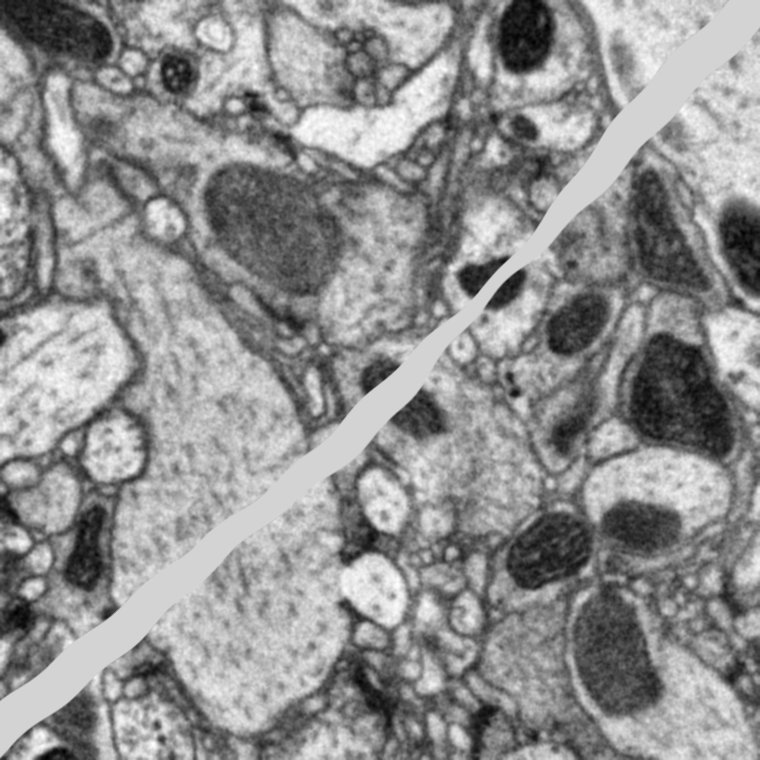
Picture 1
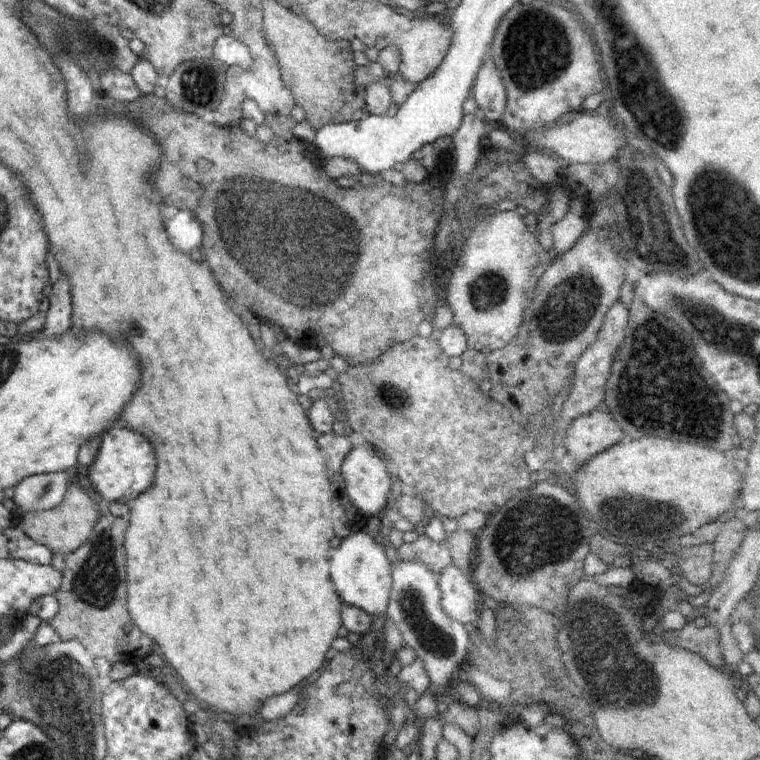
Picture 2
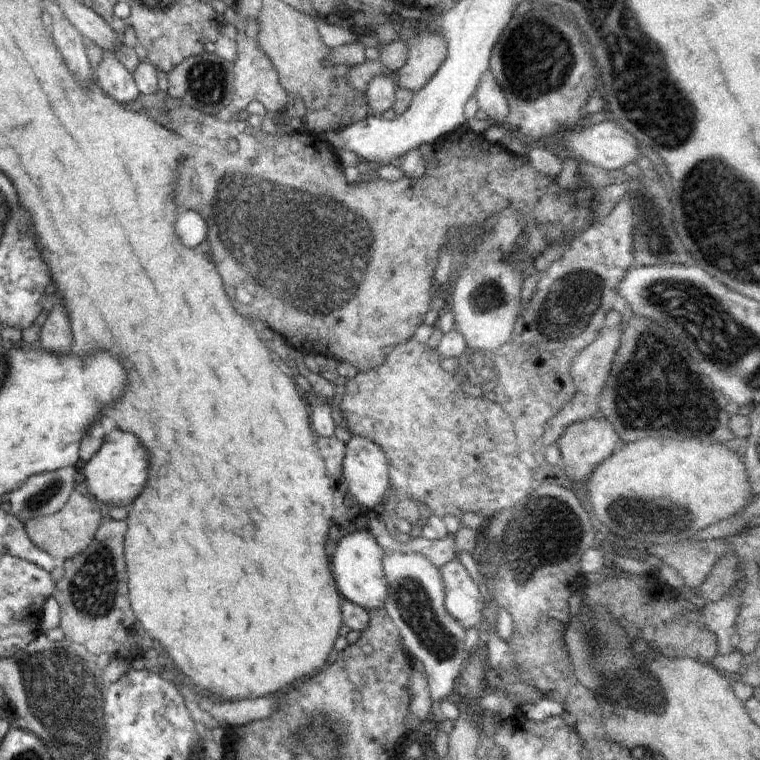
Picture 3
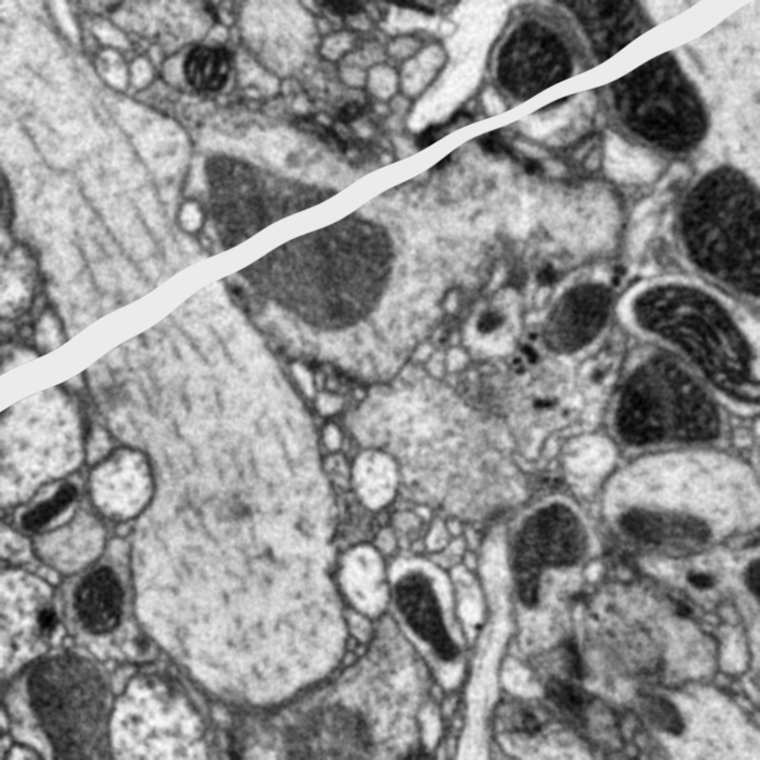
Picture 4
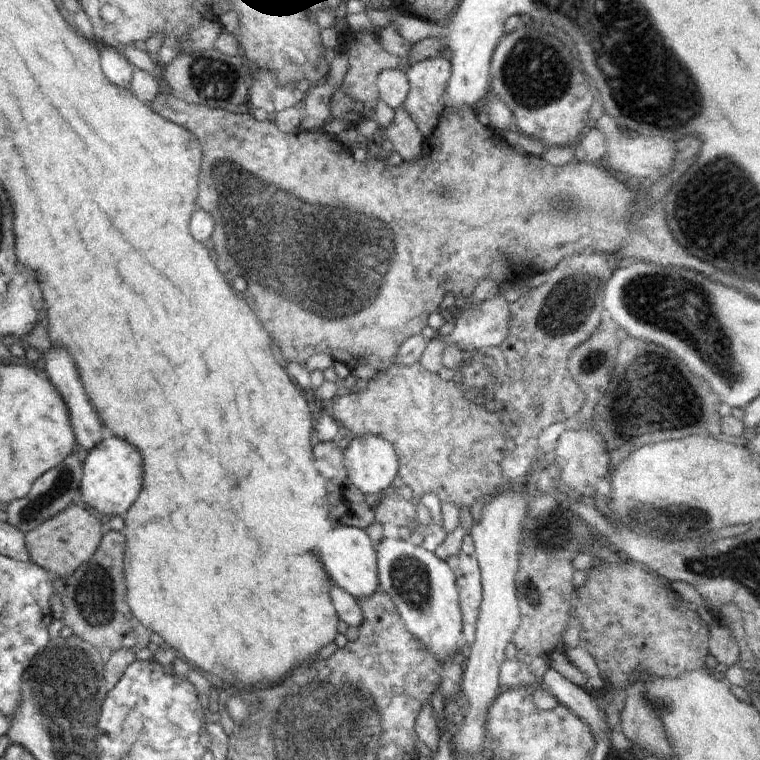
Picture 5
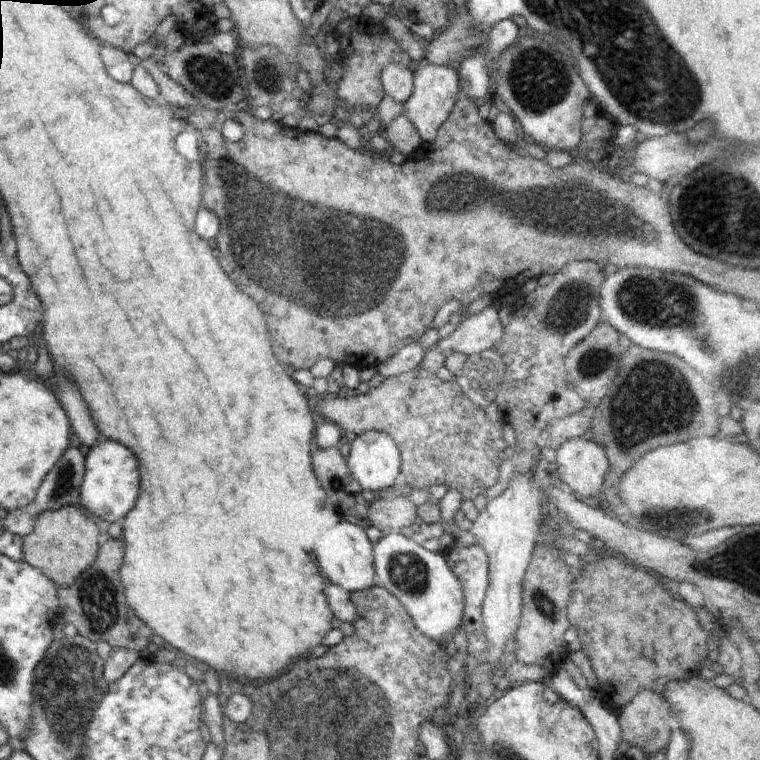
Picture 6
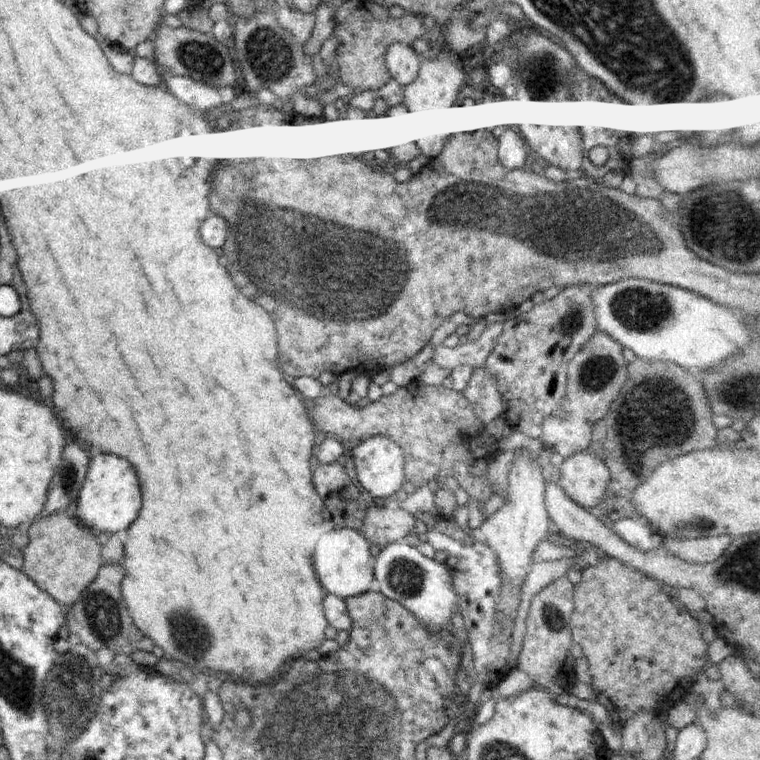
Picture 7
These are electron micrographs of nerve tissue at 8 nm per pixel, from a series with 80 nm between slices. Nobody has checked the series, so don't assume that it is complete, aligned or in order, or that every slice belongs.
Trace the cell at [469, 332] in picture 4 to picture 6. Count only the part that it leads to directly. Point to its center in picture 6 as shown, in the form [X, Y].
[474, 334]

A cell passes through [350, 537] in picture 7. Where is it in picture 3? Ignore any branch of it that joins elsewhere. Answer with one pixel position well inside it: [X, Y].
[357, 564]

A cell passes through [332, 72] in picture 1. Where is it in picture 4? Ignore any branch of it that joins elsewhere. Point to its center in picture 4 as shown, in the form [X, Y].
[273, 24]

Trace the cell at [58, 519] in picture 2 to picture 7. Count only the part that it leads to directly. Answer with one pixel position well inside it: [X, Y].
[64, 560]

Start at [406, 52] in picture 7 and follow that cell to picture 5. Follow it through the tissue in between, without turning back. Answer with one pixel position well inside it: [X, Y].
[393, 83]

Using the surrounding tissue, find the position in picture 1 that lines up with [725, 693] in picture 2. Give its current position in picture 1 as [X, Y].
[735, 704]

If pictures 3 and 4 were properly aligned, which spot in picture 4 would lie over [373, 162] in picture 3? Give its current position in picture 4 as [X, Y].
[368, 153]

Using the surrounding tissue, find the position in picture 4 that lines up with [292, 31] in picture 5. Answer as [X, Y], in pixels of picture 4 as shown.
[285, 18]

